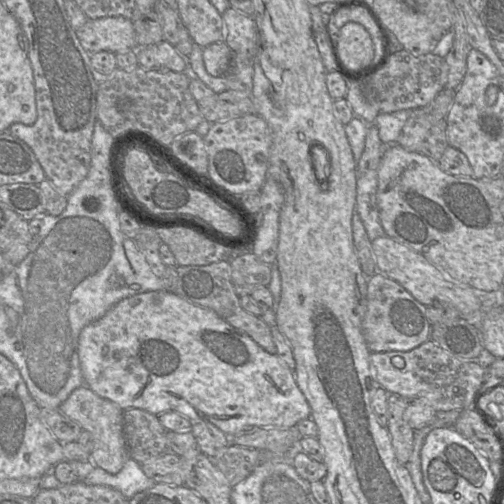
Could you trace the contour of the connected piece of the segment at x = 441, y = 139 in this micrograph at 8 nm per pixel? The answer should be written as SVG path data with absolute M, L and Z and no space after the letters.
M444 89L427 106L412 109L396 144L418 152L439 164L449 146L447 115L454 101L455 90Z

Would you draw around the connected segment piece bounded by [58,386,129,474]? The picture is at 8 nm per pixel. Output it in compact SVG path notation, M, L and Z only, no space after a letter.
M81 386L69 395L60 405L58 411L62 415L66 415L76 421L84 430L91 434L94 447L90 454L90 460L95 466L110 474L117 474L121 471L125 461L129 458L123 435L124 410L122 408L98 396L87 386Z

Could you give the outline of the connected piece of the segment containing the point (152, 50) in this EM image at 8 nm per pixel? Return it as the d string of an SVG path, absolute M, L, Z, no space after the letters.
M166 41L139 47L136 54L140 68L168 68L173 72L187 72L187 57Z

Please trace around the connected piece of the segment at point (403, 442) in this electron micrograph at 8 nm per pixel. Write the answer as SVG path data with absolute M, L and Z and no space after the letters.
M389 394L386 429L389 432L397 460L402 465L406 465L413 453L415 430L411 428L405 419L405 402L403 398Z

